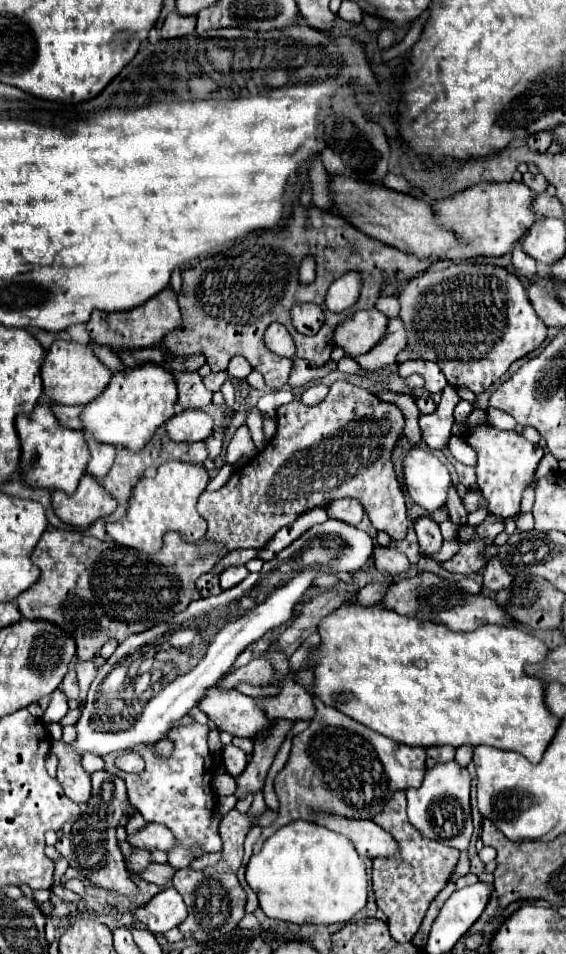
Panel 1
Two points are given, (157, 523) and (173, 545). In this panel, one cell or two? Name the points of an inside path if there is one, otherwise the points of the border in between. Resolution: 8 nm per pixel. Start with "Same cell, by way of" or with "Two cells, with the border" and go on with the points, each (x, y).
Two cells, with the border (125, 546), (154, 555), (162, 549), (163, 537), (169, 531), (177, 532), (186, 542), (192, 544), (197, 544), (199, 541), (204, 540)

